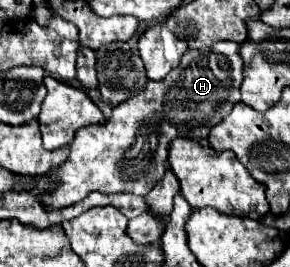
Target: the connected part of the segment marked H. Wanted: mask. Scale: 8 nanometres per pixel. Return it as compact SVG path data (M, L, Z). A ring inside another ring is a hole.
M218 41L216 45L212 45L210 49L202 49L202 51L186 51L180 65L176 69L172 69L162 81L148 81L146 87L142 89L142 93L138 91L134 97L130 97L128 101L122 101L120 105L116 105L112 109L112 115L110 119L104 123L104 125L90 125L86 129L78 129L78 137L74 141L74 145L70 145L70 155L66 159L64 165L60 165L58 169L50 171L48 177L52 177L54 181L58 181L58 189L50 195L46 195L44 199L44 205L46 207L68 207L72 203L78 203L82 201L88 193L92 191L100 191L100 193L134 193L134 195L146 195L164 175L164 169L166 169L166 159L168 159L168 149L170 149L170 141L178 139L178 137L184 137L184 139L202 139L208 135L208 131L218 125L218 121L222 121L222 117L226 117L226 113L232 109L234 103L240 101L240 83L242 83L242 57L240 57L240 43L236 41Z

